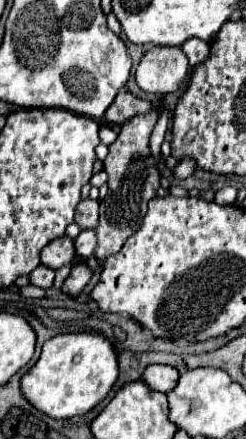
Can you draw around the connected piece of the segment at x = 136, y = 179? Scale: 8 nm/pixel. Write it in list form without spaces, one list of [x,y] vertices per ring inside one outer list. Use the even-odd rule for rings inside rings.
[[[158,111],[136,115],[122,125],[124,131],[120,131],[116,141],[108,147],[110,151],[104,159],[104,171],[108,173],[108,195],[100,201],[100,223],[96,229],[98,247],[94,253],[100,263],[104,263],[110,255],[116,255],[122,249],[122,243],[140,227],[148,201],[154,199],[160,189],[160,173],[154,157],[150,155],[150,133],[158,121],[158,115]],[[132,161],[138,161],[138,167],[130,167]]]

